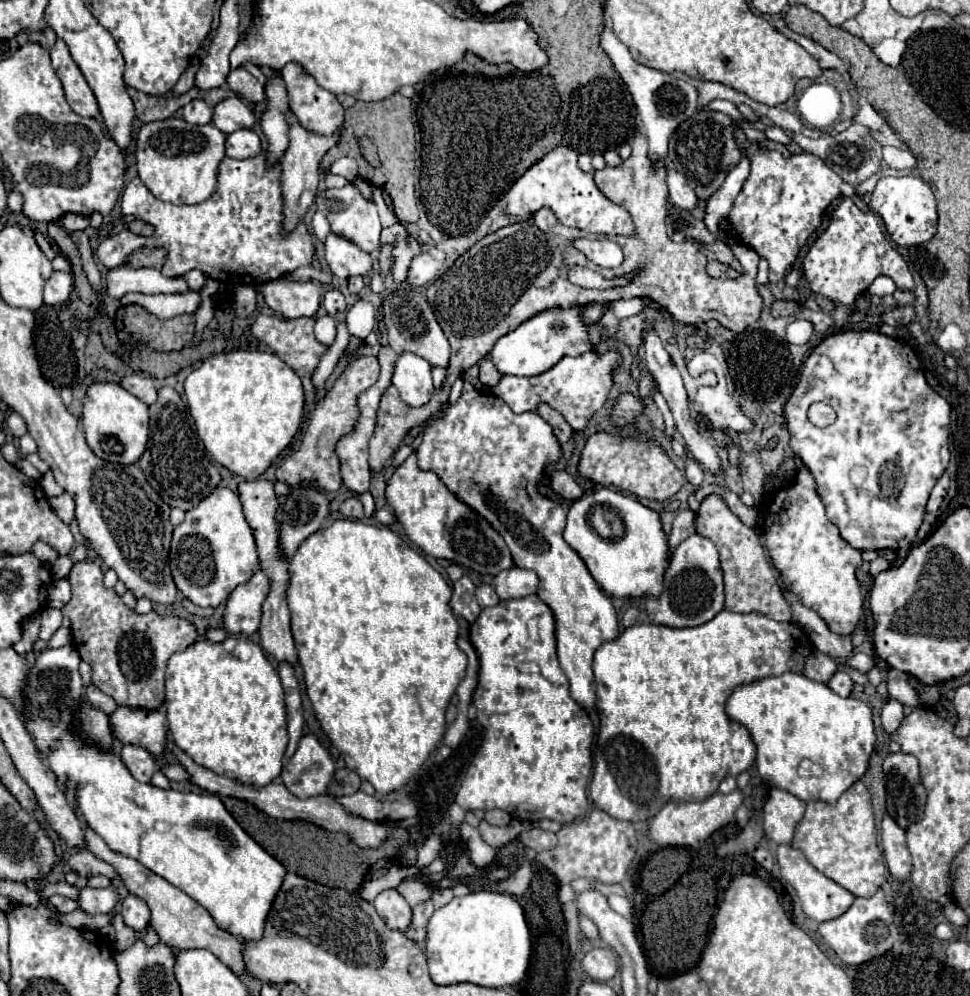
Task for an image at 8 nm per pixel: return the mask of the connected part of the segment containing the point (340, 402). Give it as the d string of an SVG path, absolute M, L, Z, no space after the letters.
M351 357L343 373L333 381L325 397L317 403L309 429L303 435L303 445L299 451L295 451L285 463L277 467L277 481L293 487L299 481L317 481L321 489L325 491L337 491L341 487L341 473L339 473L339 457L335 453L335 445L339 443L339 437L345 437L347 433L355 431L355 425L359 421L359 405L357 399L363 391L367 391L371 385L377 383L380 375L380 365L377 357Z

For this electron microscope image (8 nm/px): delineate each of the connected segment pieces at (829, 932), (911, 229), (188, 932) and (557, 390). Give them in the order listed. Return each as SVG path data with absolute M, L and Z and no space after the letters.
M877 891L873 897L863 899L857 897L855 903L837 919L819 923L819 933L823 941L839 955L839 959L847 965L861 965L865 961L871 961L877 955L883 955L893 947L893 943L899 937L899 931L893 923L893 915L889 911L889 905L885 901L883 891Z
M881 177L869 201L875 215L885 223L891 239L901 247L921 245L929 241L937 231L937 209L931 187L921 177Z
M85 829L85 841L87 841L87 849L91 853L95 853L99 859L107 861L109 865L113 865L121 877L121 881L125 883L125 887L129 889L129 893L141 897L149 911L151 911L151 925L159 935L159 941L163 941L165 945L169 945L173 951L181 951L181 949L209 949L215 957L219 957L233 973L243 975L245 973L245 963L241 957L241 947L243 947L243 939L237 939L233 935L229 935L227 931L219 929L215 925L215 921L211 919L211 915L197 905L191 897L187 897L181 889L173 887L169 881L165 881L163 877L151 873L149 869L145 869L139 861L123 857L115 851L111 851L105 841L95 835L91 829Z
M591 351L581 357L563 357L555 367L535 377L513 377L513 375L501 377L501 381L493 387L493 393L501 397L511 407L513 413L535 411L541 403L547 403L549 407L559 411L575 431L581 431L587 427L593 413L605 405L607 393L613 383L611 369L617 361L619 355L615 351L607 351L603 355Z

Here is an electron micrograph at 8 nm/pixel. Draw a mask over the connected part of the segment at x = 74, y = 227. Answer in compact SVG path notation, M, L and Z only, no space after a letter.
M71 213L71 215L65 215L65 217L61 219L61 225L63 225L69 233L73 233L73 231L79 231L79 229L87 229L87 227L89 227L89 219L83 217L83 215Z

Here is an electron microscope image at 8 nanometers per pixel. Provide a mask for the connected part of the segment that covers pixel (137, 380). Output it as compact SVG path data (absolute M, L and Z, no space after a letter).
M127 375L127 377L123 377L121 385L123 385L129 393L133 393L135 397L139 397L143 403L147 403L147 405L153 405L153 403L157 401L157 389L155 389L151 377Z

